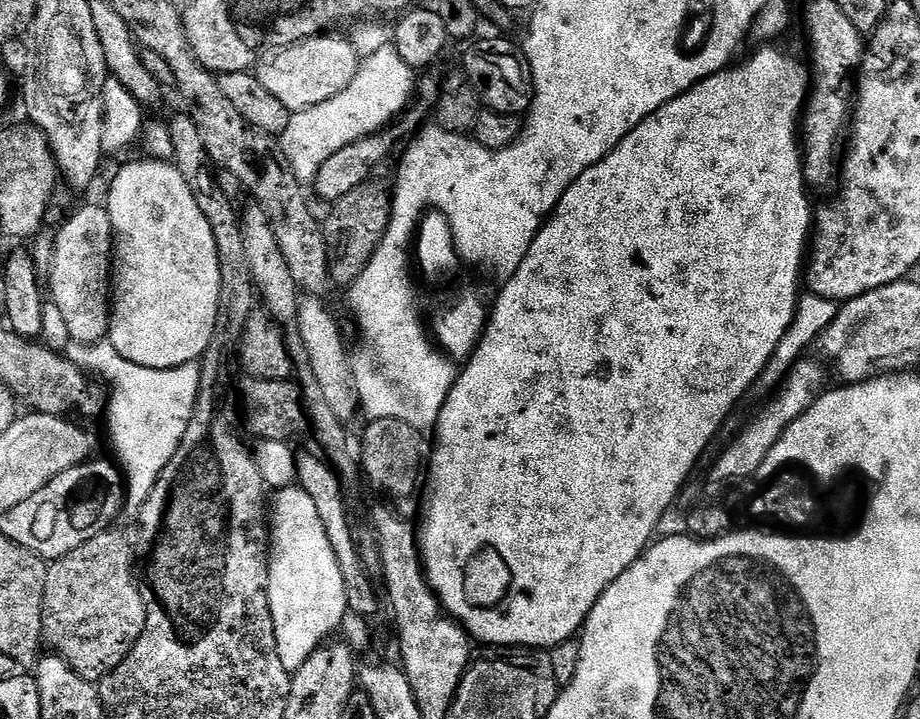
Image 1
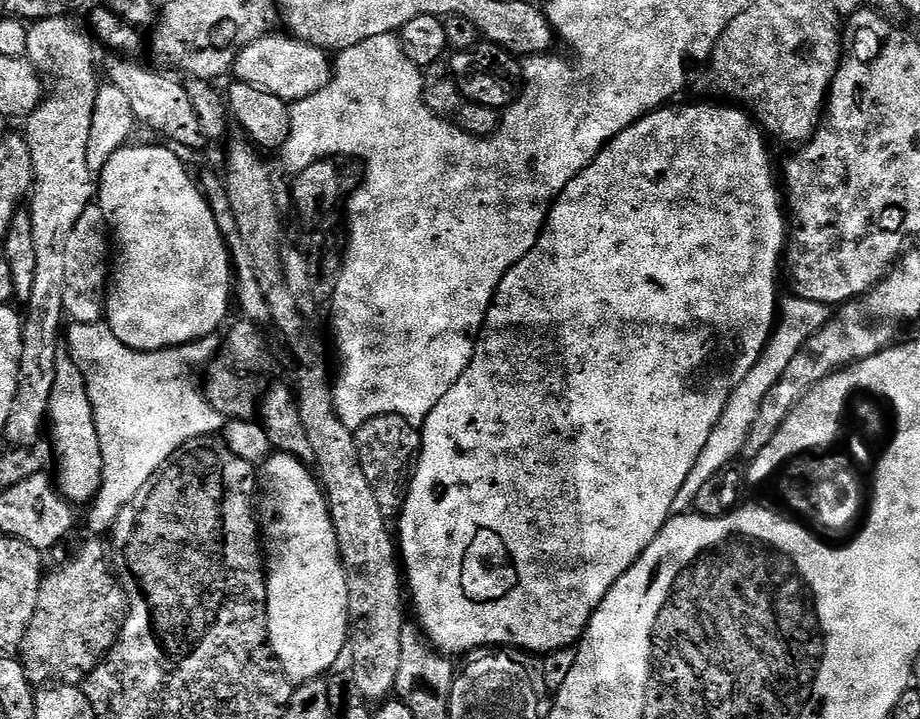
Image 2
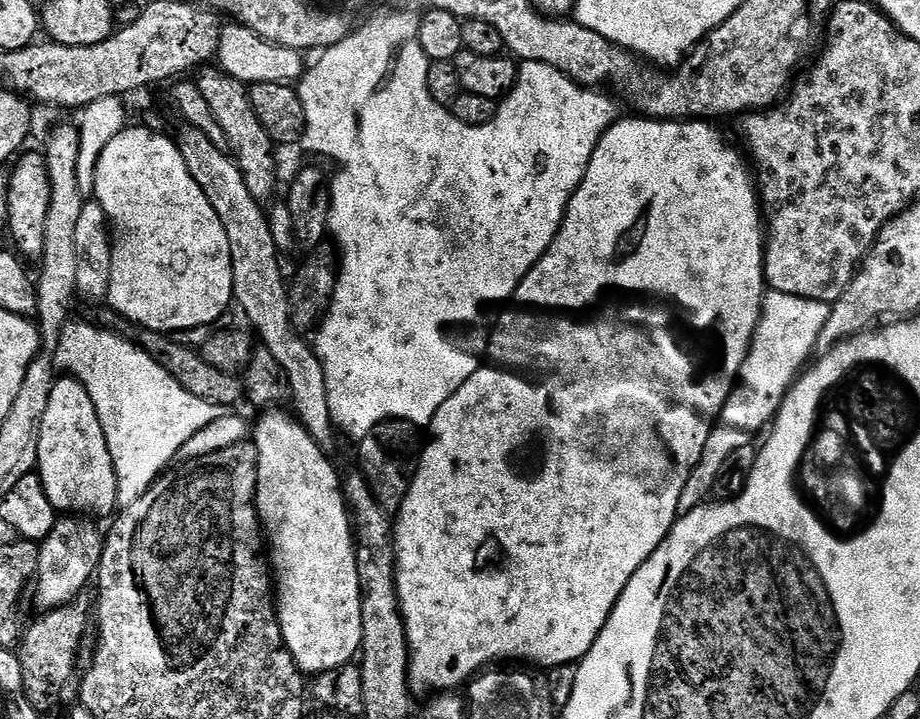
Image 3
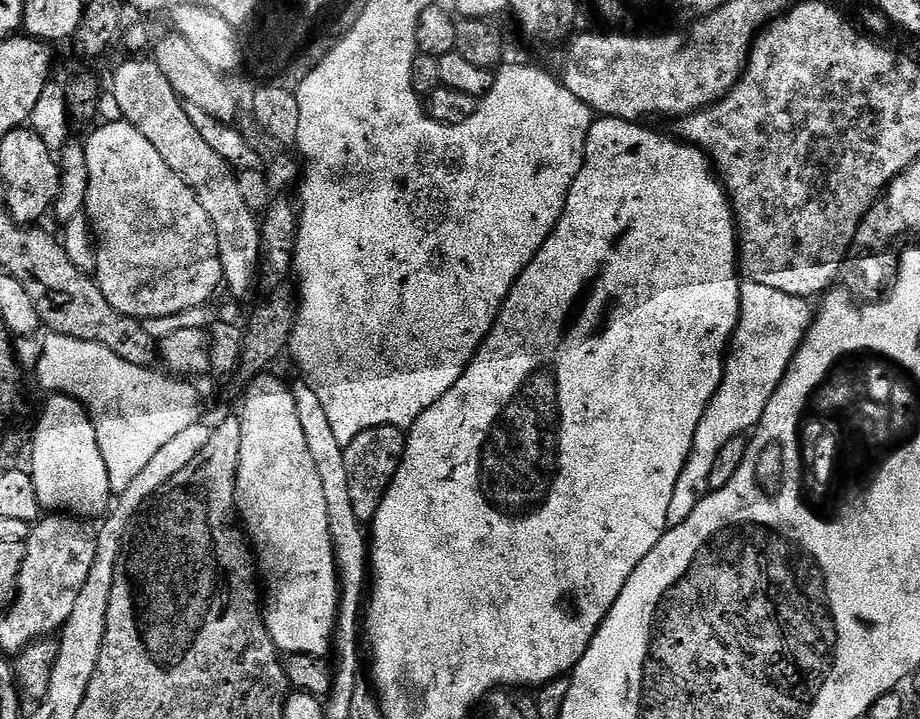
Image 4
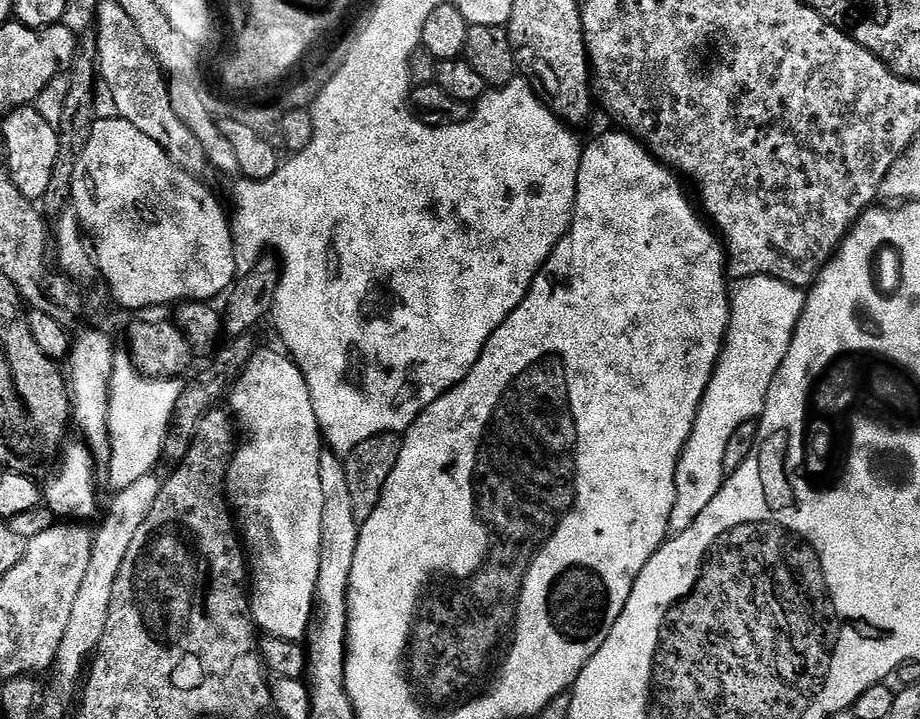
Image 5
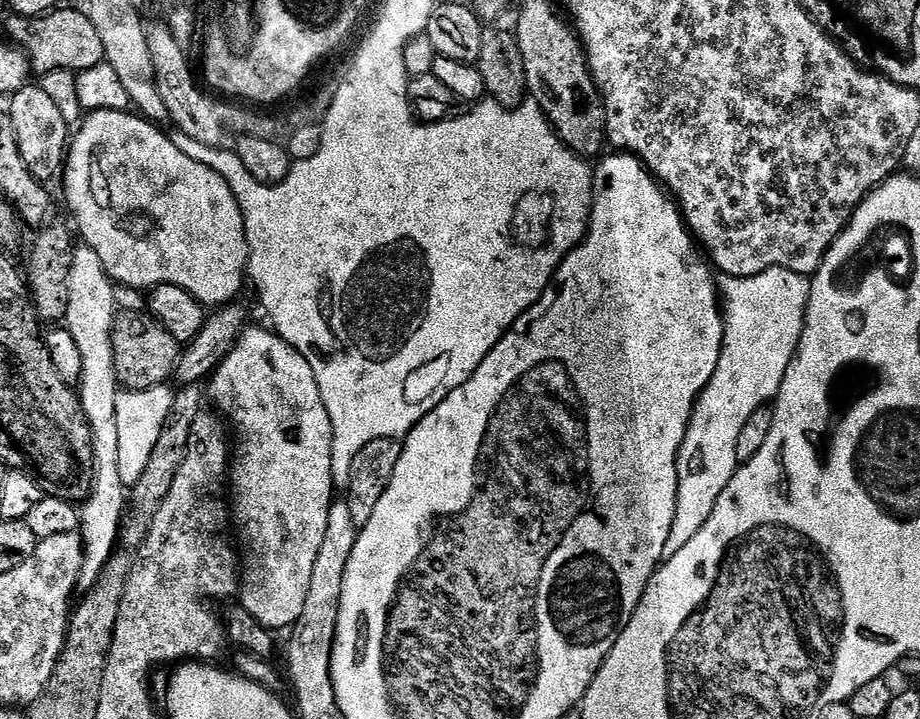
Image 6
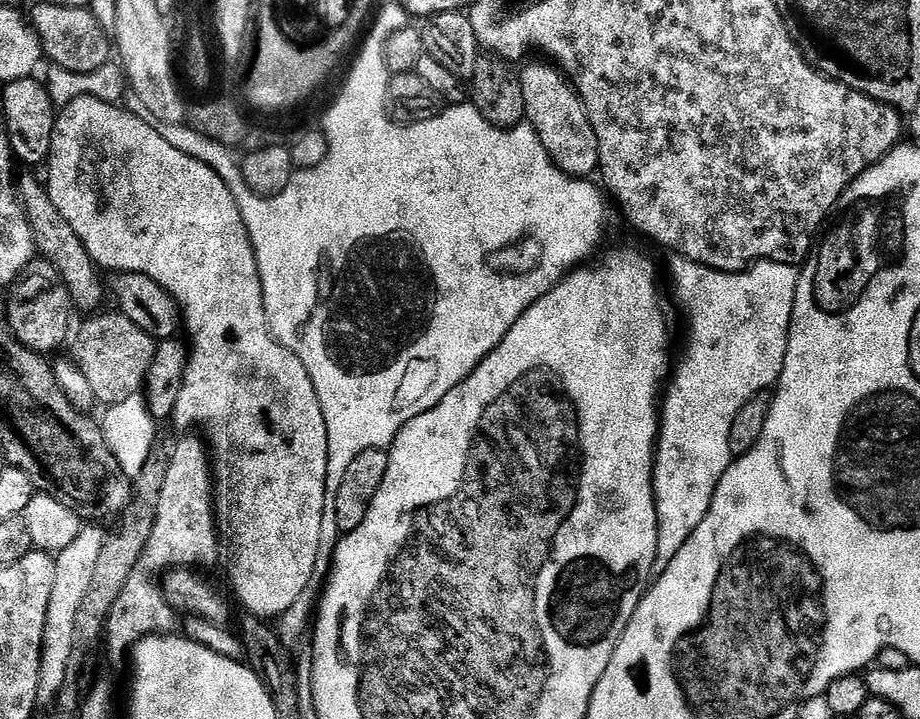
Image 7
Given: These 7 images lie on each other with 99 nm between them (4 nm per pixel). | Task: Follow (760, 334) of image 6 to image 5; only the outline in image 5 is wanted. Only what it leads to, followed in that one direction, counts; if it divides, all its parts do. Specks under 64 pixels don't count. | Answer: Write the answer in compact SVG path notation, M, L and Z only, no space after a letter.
M752 276L749 280L741 280L731 289L729 299L729 328L724 336L722 357L716 363L711 380L704 391L703 400L696 414L696 427L688 436L683 450L682 464L702 464L712 468L723 468L726 446L731 438L739 433L746 422L757 421L764 412L766 398L770 386L776 377L786 354L789 352L793 332L804 309L805 293L799 288L775 280L773 276Z

